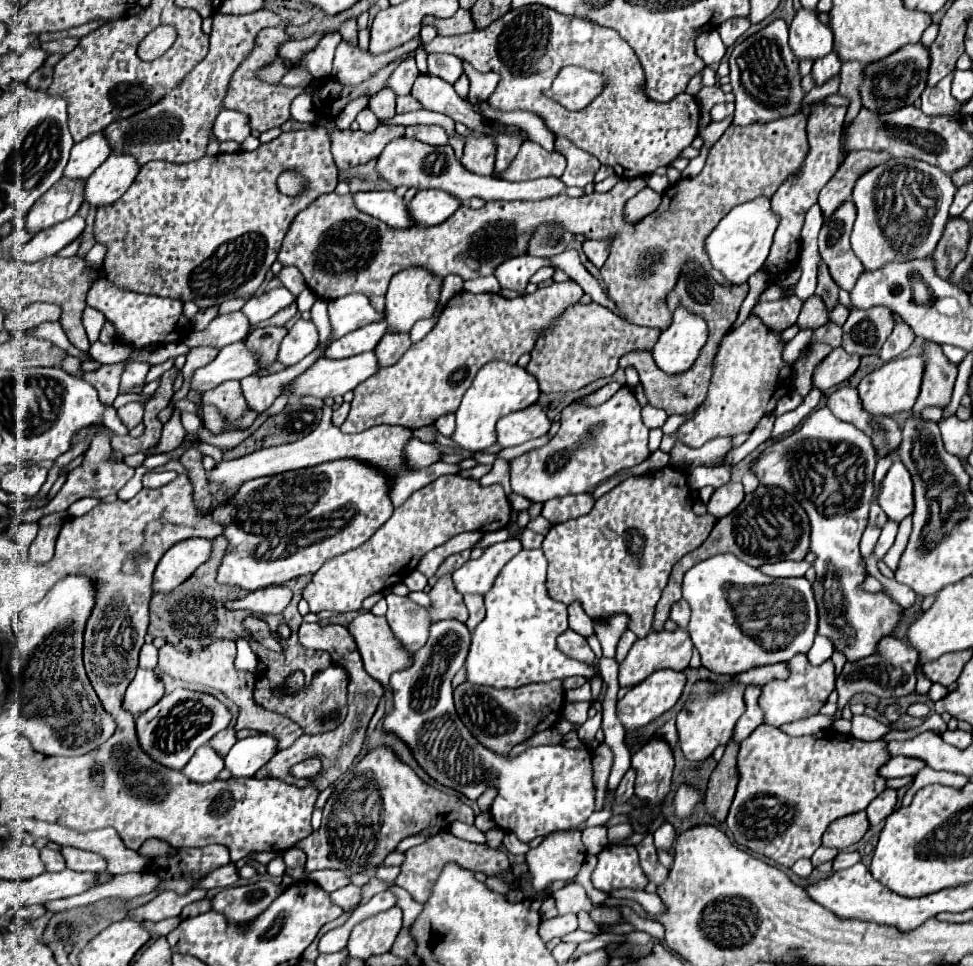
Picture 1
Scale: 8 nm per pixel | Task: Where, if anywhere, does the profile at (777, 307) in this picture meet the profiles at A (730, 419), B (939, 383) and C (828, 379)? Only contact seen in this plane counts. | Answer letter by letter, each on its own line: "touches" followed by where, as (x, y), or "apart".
A: touches (765, 322)
B: apart
C: apart

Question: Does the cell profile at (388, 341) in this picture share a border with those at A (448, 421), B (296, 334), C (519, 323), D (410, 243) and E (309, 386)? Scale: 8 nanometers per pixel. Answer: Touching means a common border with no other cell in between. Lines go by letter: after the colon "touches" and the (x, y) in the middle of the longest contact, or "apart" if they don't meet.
A: apart
B: apart
C: touches (398, 359)
D: apart
E: touches (376, 358)

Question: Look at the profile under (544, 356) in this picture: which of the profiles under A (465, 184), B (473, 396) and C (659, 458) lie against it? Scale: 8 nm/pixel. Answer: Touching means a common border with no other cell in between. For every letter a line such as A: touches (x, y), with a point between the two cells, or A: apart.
A: apart
B: touches (534, 378)
C: apart

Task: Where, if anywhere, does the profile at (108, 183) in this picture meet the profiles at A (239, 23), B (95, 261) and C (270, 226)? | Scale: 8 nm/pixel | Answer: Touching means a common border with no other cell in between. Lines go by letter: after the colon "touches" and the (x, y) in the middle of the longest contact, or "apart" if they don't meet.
A: touches (128, 153)
B: apart
C: touches (123, 192)

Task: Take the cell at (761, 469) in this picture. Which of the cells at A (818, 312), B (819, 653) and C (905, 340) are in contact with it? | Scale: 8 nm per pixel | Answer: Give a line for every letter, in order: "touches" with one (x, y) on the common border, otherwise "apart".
A: apart
B: touches (829, 637)
C: apart

